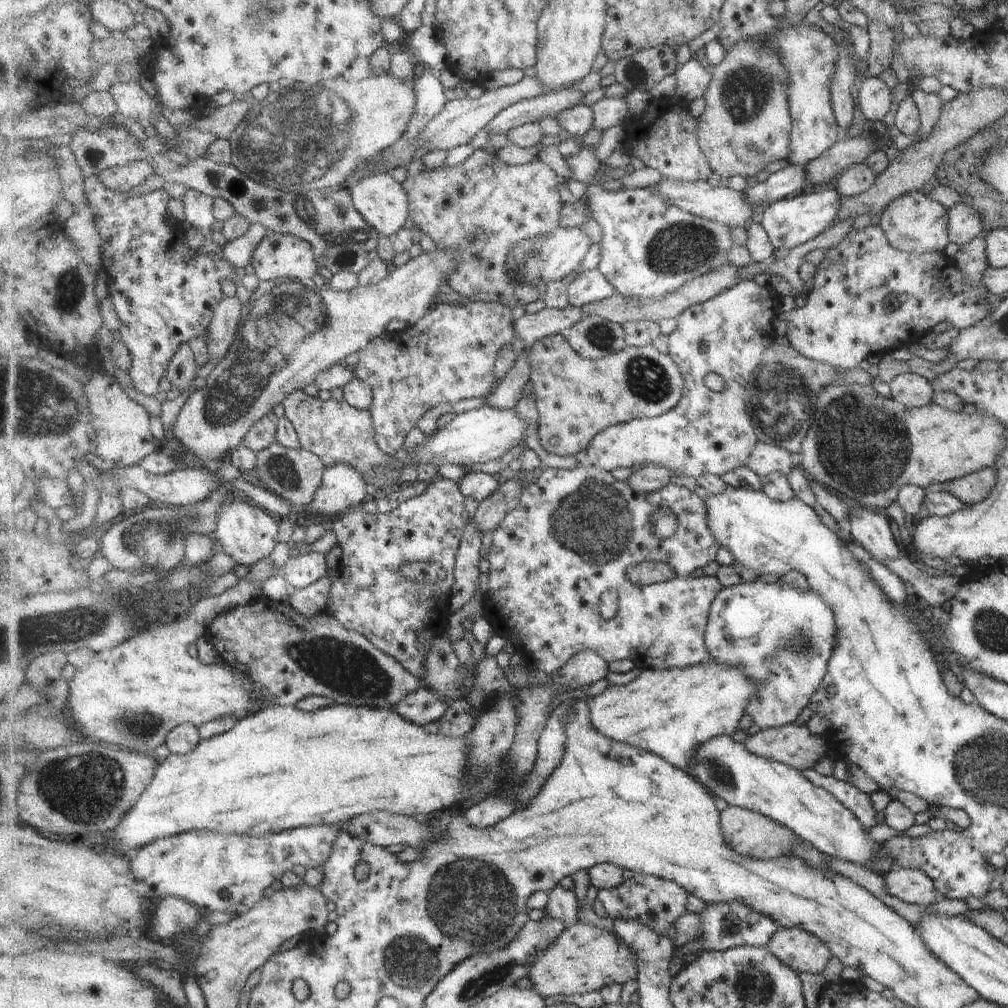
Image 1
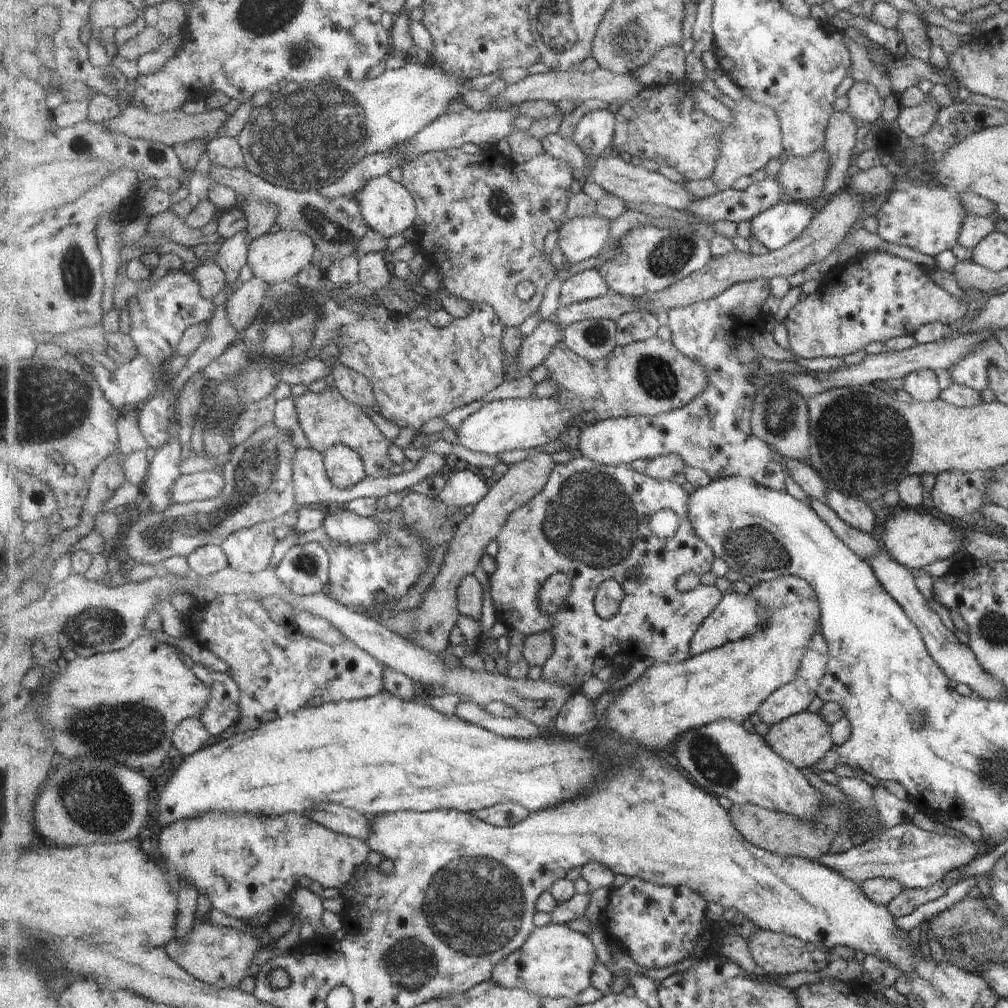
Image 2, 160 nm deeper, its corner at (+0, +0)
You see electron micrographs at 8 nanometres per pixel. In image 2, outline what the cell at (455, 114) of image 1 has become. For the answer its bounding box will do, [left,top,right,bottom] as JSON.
[495,67,644,108]

